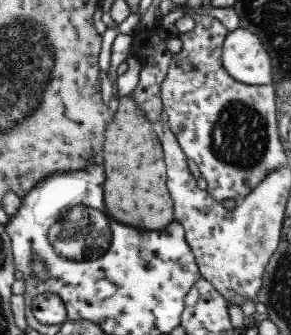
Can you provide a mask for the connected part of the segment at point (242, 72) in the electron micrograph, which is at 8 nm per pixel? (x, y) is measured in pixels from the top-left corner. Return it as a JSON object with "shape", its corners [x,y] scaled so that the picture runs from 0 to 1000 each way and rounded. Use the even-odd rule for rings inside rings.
{"shape":[[[814,81],[770,110],[763,203],[790,233],[845,257],[931,251],[931,188],[887,110]]]}

